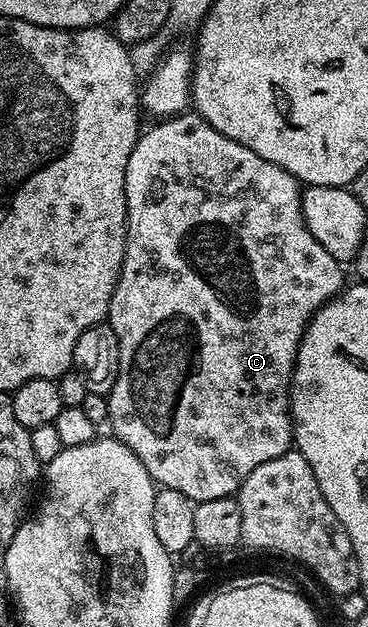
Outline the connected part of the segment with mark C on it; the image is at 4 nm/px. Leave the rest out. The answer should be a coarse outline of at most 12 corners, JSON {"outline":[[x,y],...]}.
{"outline":[[204,117],[139,134],[113,438],[237,496],[343,290],[303,188]]}

